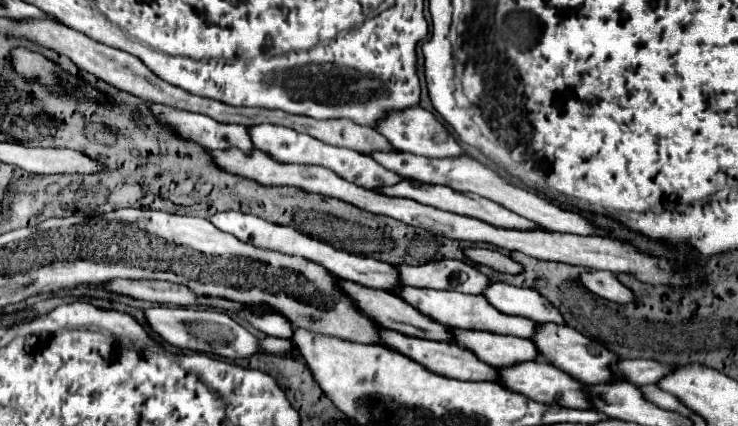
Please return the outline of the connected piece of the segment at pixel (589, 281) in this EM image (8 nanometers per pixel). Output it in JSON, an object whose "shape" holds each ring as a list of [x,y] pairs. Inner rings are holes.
{"shape":[[[588,271],[588,273],[584,273],[584,285],[592,293],[596,293],[596,295],[608,299],[608,301],[620,303],[620,305],[636,301],[634,293],[628,287],[624,287],[610,271],[602,271],[602,273]]]}

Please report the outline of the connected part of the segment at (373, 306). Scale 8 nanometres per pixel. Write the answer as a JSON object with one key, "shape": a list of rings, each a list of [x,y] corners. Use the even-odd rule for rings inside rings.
{"shape":[[[344,281],[344,291],[348,291],[352,295],[352,299],[356,299],[356,303],[360,303],[360,311],[368,311],[368,315],[372,315],[372,319],[376,319],[376,323],[380,323],[386,329],[398,331],[398,333],[408,335],[408,337],[454,343],[454,333],[446,325],[430,319],[428,315],[422,315],[410,303],[400,299],[398,295],[388,295],[386,291],[372,291],[368,287],[360,287],[358,283],[348,283],[348,281]]]}

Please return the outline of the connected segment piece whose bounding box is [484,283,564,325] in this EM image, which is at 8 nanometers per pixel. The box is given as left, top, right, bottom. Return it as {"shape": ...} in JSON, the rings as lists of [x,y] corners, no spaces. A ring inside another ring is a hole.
{"shape":[[[492,283],[484,297],[502,313],[528,317],[536,323],[564,325],[560,311],[556,311],[556,307],[552,307],[552,303],[548,303],[548,299],[544,299],[534,289],[514,287],[508,283]]]}

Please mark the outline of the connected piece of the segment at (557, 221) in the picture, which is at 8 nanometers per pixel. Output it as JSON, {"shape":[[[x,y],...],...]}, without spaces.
{"shape":[[[380,151],[372,153],[372,157],[380,165],[384,165],[386,169],[390,169],[390,171],[402,175],[402,177],[408,177],[408,179],[414,179],[414,181],[420,181],[420,183],[444,185],[444,187],[450,187],[454,191],[476,193],[480,197],[486,197],[486,199],[490,199],[494,203],[504,205],[506,209],[510,209],[510,211],[514,211],[514,213],[534,221],[534,223],[540,223],[548,231],[560,231],[560,233],[572,233],[572,235],[590,235],[590,237],[592,235],[596,235],[596,237],[608,237],[610,235],[606,229],[596,227],[594,223],[590,223],[580,213],[560,209],[560,207],[552,205],[550,201],[546,201],[544,197],[540,197],[538,193],[528,191],[524,187],[512,185],[510,181],[500,177],[496,171],[488,169],[486,165],[482,165],[476,159],[470,159],[470,157],[460,157],[460,159],[428,159],[428,157],[420,157],[420,155],[412,155],[412,153],[380,153]]]}

